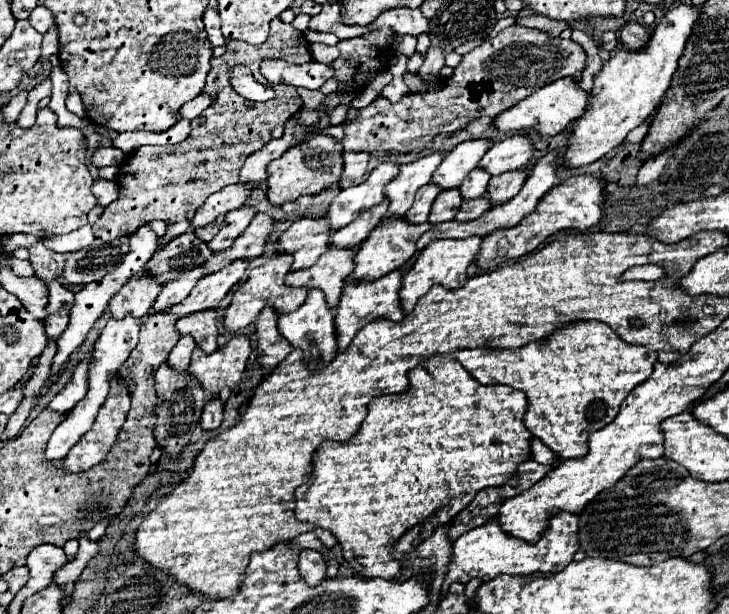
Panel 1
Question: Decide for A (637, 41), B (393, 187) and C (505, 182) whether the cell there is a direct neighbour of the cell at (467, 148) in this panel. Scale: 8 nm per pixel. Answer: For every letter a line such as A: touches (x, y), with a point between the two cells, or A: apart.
A: apart
B: touches (437, 167)
C: apart

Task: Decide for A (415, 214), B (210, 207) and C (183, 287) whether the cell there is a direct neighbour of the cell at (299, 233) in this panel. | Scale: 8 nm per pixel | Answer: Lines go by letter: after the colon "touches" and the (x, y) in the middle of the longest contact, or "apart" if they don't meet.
A: apart
B: apart
C: apart

